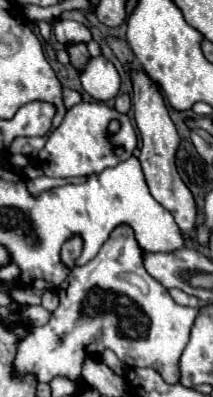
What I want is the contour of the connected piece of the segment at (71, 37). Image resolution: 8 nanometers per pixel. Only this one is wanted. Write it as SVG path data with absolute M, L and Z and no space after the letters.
M58 19L52 27L56 39L62 45L74 45L74 43L88 43L92 39L90 31L86 25L78 21L68 21L68 19Z

